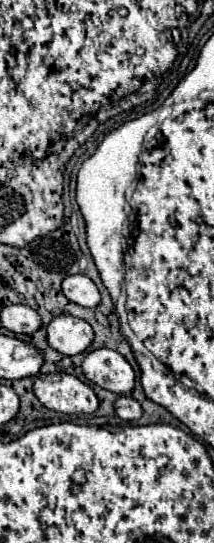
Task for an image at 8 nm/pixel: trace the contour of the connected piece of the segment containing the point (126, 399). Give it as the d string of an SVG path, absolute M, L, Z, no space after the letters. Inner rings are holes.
M120 395L116 399L116 415L124 421L134 421L134 419L140 419L142 417L142 407L140 403L130 397L130 395Z

